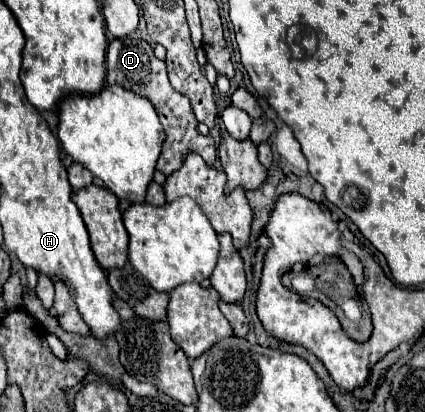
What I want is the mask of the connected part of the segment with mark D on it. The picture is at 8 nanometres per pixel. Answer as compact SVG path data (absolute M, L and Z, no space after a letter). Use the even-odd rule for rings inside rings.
M135 36L111 40L107 46L107 84L121 84L121 86L133 90L135 94L145 96L153 102L157 116L161 120L161 126L165 130L163 150L157 160L157 170L161 170L165 176L169 176L171 172L175 172L181 166L181 160L185 158L187 152L197 152L209 166L215 162L215 158L217 158L215 140L211 136L203 136L197 132L199 122L191 110L189 100L171 86L171 82L167 78L165 62L155 58L149 42L135 38Z

